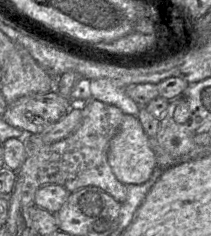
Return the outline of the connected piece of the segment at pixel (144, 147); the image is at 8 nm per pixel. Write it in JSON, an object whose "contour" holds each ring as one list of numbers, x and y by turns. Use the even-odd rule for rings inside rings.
{"contour":[[125,115,111,139,108,162,115,177,122,184,143,184,156,169,156,159,137,117]]}

